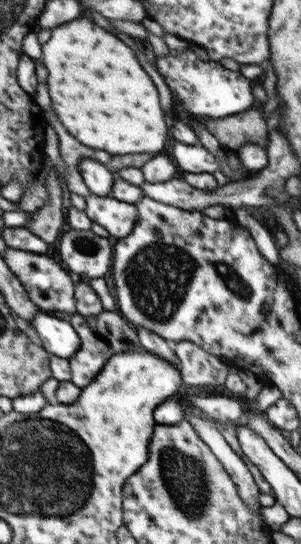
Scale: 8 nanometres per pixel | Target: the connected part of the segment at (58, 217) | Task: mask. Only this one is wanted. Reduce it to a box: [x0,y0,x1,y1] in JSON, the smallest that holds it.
[24,169,65,245]

